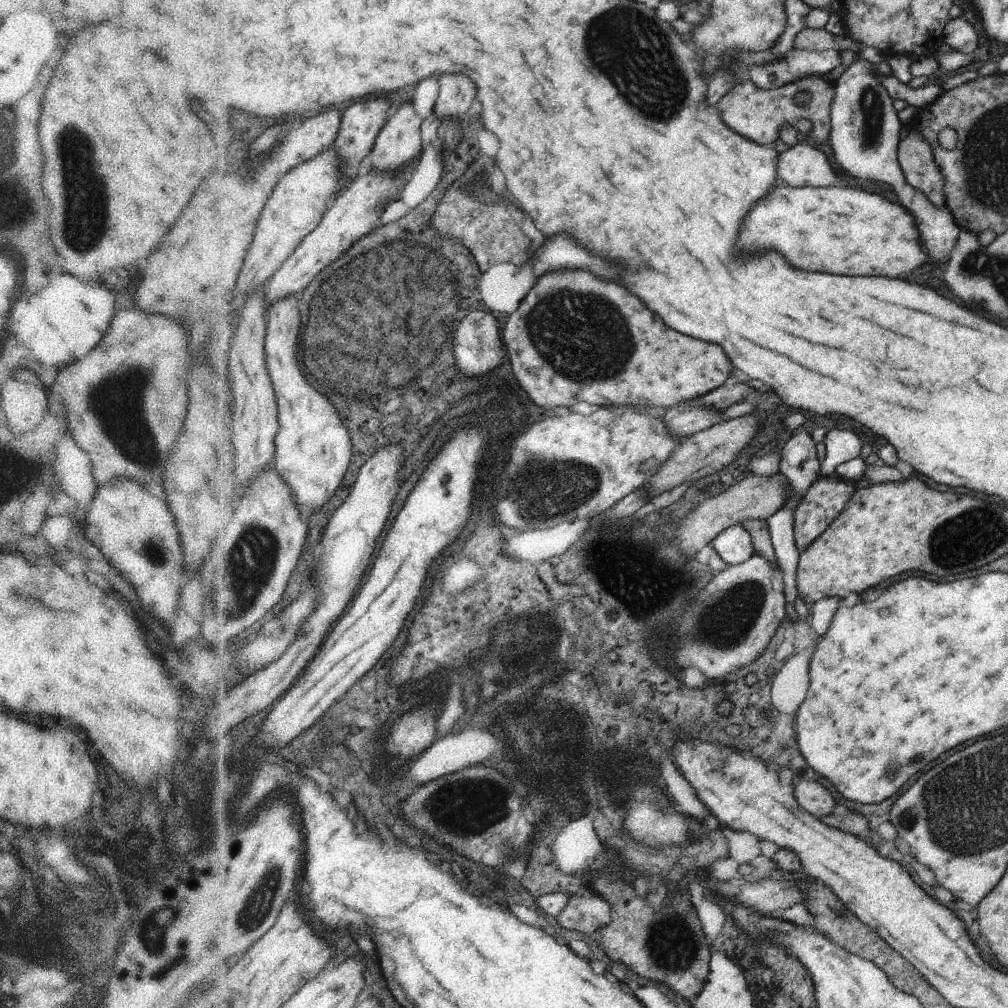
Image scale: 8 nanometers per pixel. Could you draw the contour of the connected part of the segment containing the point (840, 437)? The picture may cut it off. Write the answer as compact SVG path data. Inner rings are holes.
M830 429L824 439L824 450L826 456L820 464L822 478L832 478L832 480L842 480L843 478L836 473L837 467L846 462L857 458L862 452L862 442L860 438L849 430Z

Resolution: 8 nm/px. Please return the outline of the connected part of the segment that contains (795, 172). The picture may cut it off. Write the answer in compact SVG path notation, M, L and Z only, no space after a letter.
M801 142L788 148L786 152L780 153L779 174L784 184L792 187L805 187L838 184L838 174L843 174L843 172L839 171L822 151L808 143Z

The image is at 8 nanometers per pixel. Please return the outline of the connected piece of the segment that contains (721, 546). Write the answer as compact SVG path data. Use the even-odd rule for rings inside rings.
M738 523L720 532L712 540L712 546L715 550L714 566L719 563L742 564L756 554L750 533Z

